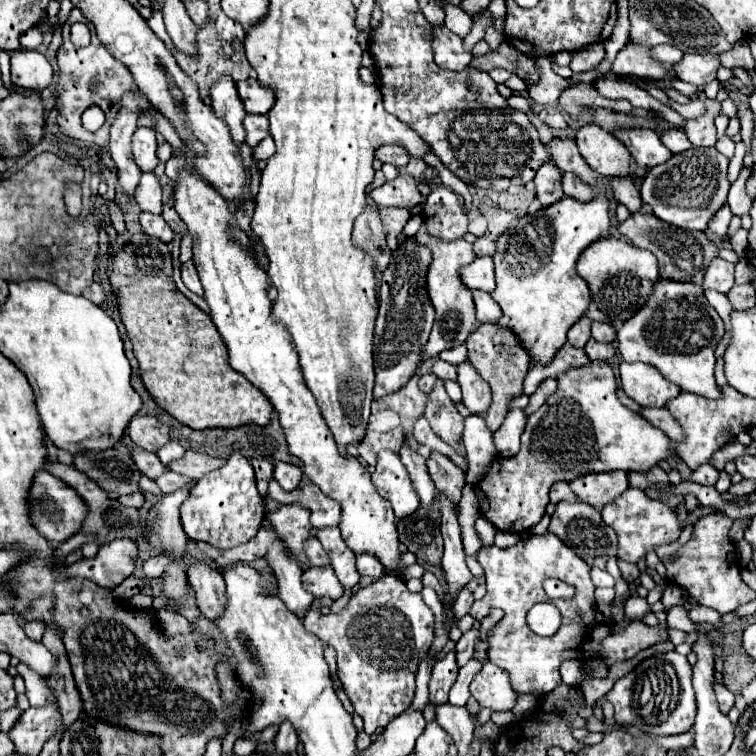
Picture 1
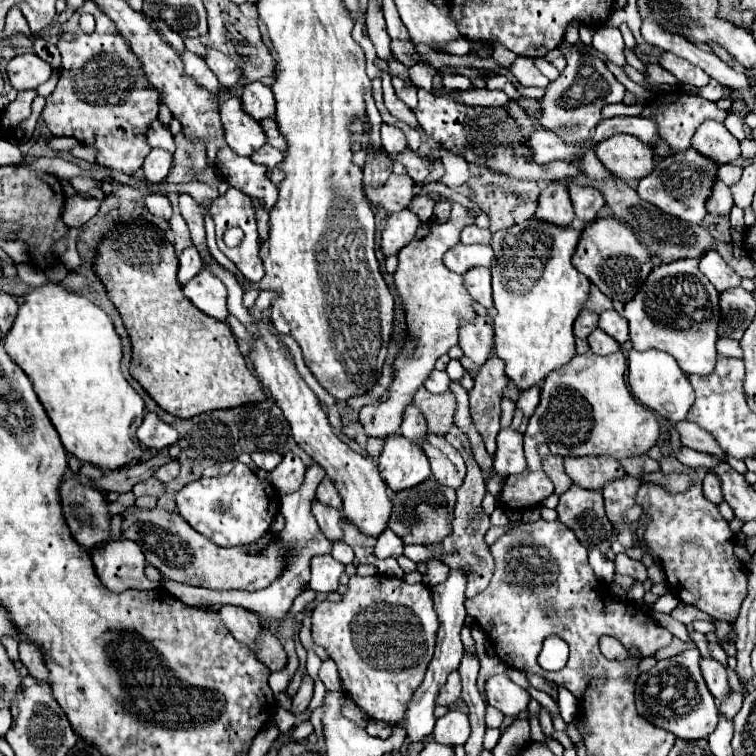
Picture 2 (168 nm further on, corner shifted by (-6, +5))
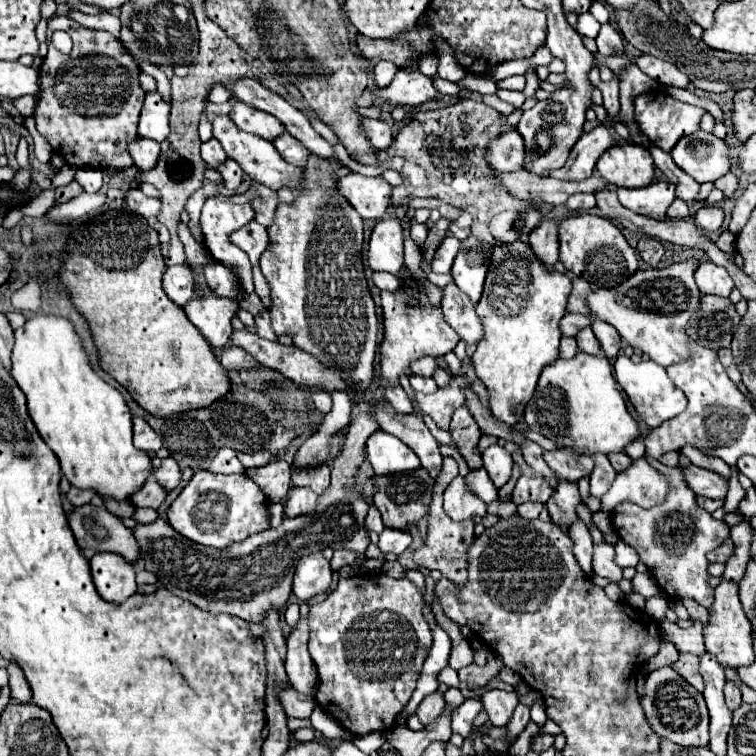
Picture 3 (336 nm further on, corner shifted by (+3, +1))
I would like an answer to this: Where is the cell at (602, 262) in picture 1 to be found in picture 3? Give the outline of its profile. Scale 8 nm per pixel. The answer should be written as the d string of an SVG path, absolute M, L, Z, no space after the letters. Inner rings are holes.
M590 213L570 215L560 223L558 237L560 237L560 261L564 263L566 271L580 275L594 287L618 287L638 269L634 249L628 245L620 229L604 217Z

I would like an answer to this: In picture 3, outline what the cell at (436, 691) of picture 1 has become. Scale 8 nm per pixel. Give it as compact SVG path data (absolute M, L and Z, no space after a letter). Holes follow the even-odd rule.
M434 691L434 693L430 693L428 697L424 697L424 701L420 703L416 715L420 717L420 721L422 721L424 725L428 725L428 723L432 723L434 719L438 719L438 717L442 715L444 707L446 707L444 695L442 695L440 691Z

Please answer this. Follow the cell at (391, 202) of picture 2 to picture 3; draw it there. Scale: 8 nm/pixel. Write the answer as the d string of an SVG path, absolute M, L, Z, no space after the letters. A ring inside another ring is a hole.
M350 173L348 177L340 177L338 189L362 219L382 219L390 207L392 185L382 177L364 177Z

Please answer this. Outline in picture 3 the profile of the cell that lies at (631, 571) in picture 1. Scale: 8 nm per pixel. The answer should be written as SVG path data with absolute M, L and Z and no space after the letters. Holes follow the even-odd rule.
M600 543L594 547L594 559L592 559L592 569L596 575L606 577L614 583L618 583L622 579L622 567L616 565L614 561L614 547Z

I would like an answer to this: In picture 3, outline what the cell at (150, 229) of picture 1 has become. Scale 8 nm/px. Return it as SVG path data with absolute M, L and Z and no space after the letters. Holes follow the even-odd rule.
M130 189L126 193L126 205L130 211L142 215L144 219L150 219L150 217L156 217L160 213L160 201L158 199L152 199L152 197L146 197L140 189Z

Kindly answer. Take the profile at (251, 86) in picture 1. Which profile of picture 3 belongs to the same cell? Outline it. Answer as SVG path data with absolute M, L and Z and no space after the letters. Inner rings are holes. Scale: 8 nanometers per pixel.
M236 101L232 111L230 111L230 119L246 133L254 133L260 135L262 139L276 139L276 135L284 133L284 125L270 113L260 111L256 107L250 107L242 101Z

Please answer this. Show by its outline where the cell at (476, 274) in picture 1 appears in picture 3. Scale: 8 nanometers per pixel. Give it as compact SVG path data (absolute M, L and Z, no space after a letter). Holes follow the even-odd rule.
M446 237L440 243L440 247L436 249L436 255L432 259L432 271L434 273L450 273L458 251L460 251L460 241L456 237Z

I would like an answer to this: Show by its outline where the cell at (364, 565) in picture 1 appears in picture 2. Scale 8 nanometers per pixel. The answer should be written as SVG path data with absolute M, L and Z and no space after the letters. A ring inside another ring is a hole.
M385 531L379 535L377 545L375 545L375 557L377 559L387 559L387 557L399 557L403 555L403 547L405 543L401 543L401 539L397 539L397 535L393 535L393 531Z

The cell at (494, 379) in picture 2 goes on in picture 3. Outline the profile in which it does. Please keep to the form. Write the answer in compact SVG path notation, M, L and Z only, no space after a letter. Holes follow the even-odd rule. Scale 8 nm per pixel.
M466 403L454 411L452 421L450 421L450 433L452 433L452 439L456 441L456 445L460 447L460 453L464 455L468 467L470 469L482 467L482 455L478 451L478 441L482 435L480 435L480 427L474 421L472 413L468 411Z

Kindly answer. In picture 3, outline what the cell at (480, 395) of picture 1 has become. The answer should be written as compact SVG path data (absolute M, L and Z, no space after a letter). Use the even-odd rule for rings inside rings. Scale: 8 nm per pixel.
M450 283L444 289L442 313L444 313L444 319L448 321L448 325L468 345L468 349L474 349L478 345L478 341L484 337L482 319L478 317L472 301L454 283Z

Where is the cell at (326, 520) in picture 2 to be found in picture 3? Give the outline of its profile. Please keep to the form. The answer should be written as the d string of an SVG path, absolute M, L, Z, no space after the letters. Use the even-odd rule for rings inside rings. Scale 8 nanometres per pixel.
M294 487L286 497L284 513L286 513L286 517L310 515L316 511L316 503L318 503L318 495L314 491L308 491L304 487L300 487L300 489Z

